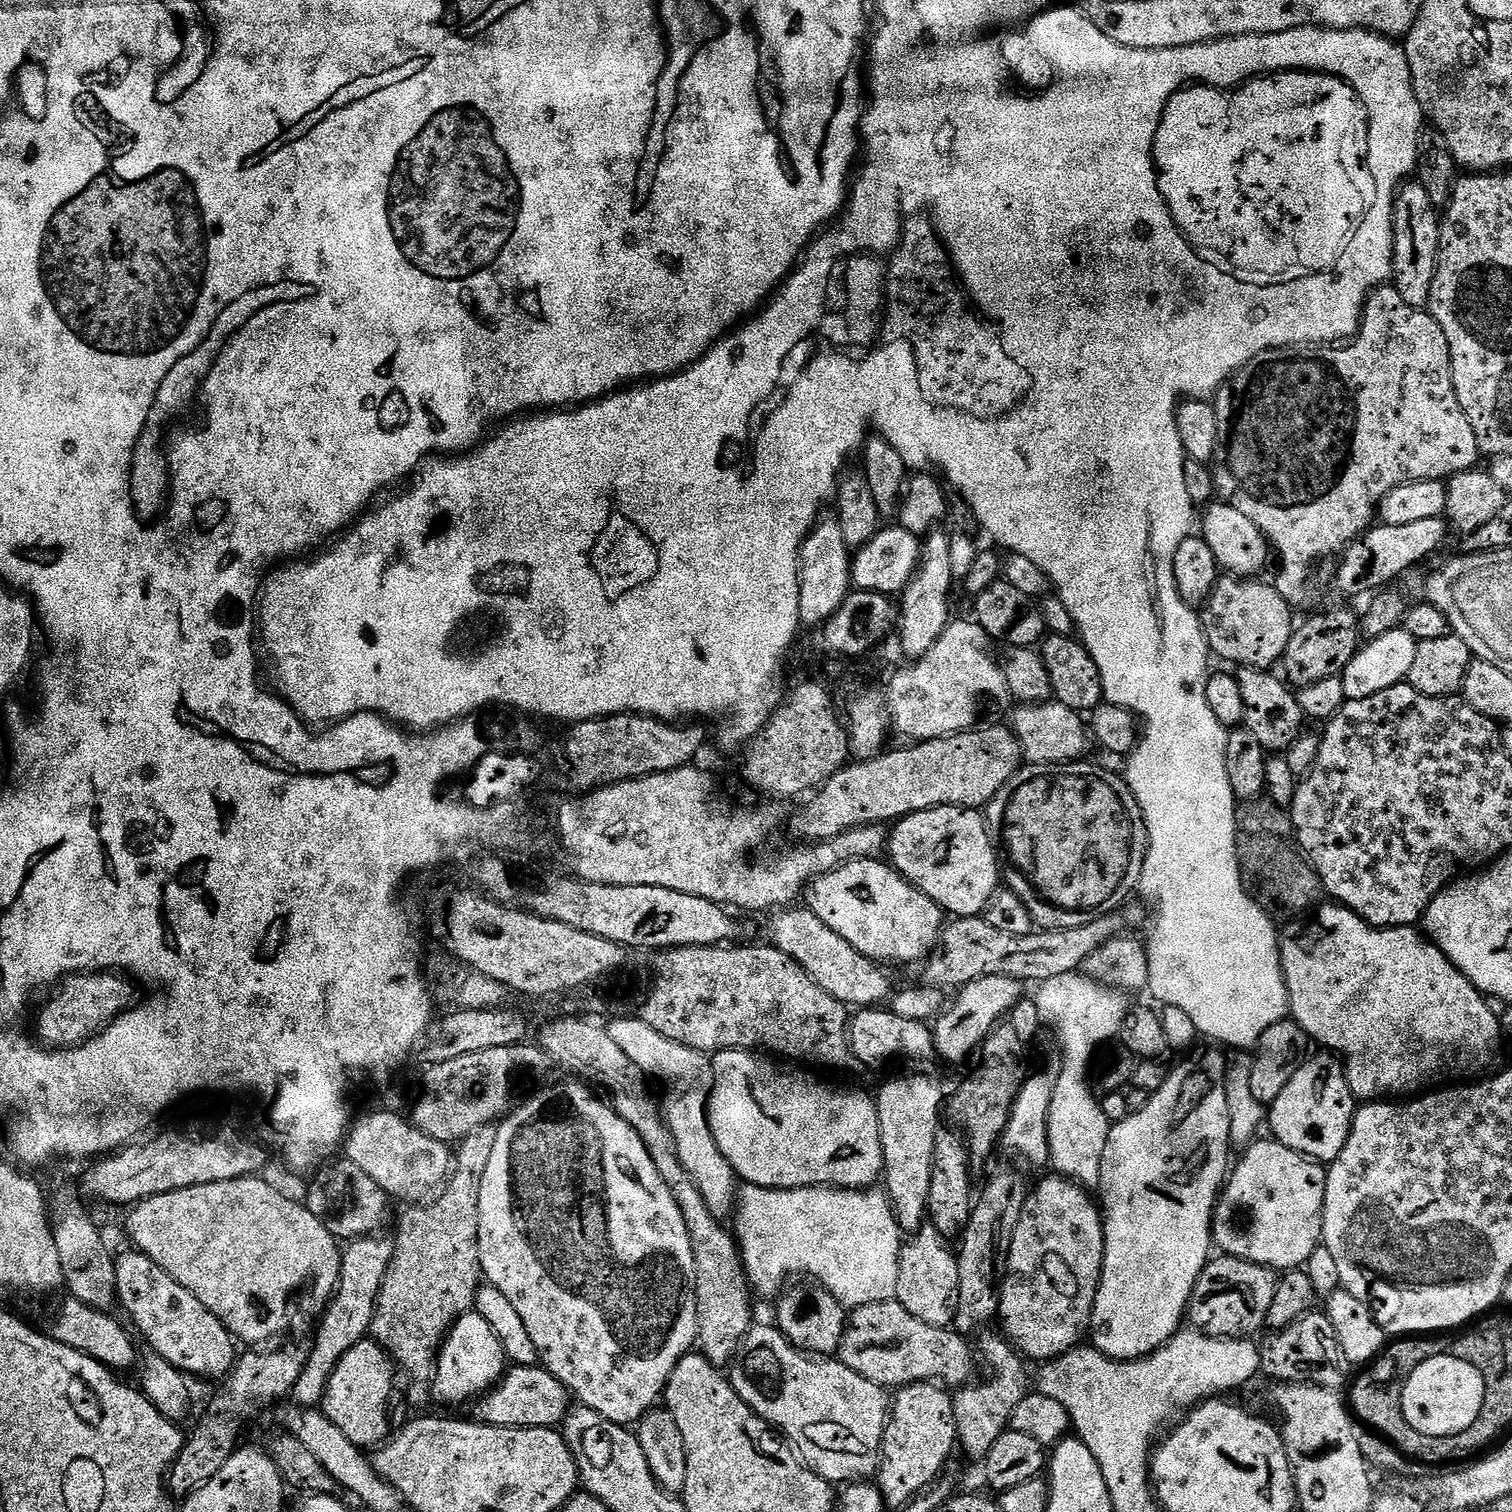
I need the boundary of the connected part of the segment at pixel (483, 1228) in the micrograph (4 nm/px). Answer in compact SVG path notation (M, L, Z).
M567 1078L568 1080L560 1080L557 1084L548 1084L533 1100L528 1100L524 1105L517 1107L515 1110L508 1113L503 1120L499 1121L496 1128L496 1137L494 1138L494 1150L490 1150L490 1160L486 1162L486 1170L480 1173L478 1183L480 1189L476 1197L478 1198L478 1218L476 1225L478 1226L478 1234L476 1235L476 1245L478 1246L478 1254L480 1255L480 1271L483 1279L487 1281L493 1288L498 1291L510 1302L510 1306L514 1306L514 1310L518 1310L518 1318L522 1318L522 1326L526 1326L526 1334L530 1334L530 1342L534 1342L536 1354L539 1363L548 1369L550 1374L554 1374L554 1378L558 1378L558 1382L562 1382L568 1388L569 1393L573 1397L576 1396L583 1407L594 1410L598 1414L602 1414L602 1418L606 1418L615 1424L625 1426L635 1425L641 1418L644 1417L645 1411L651 1409L653 1405L661 1399L664 1386L668 1383L668 1378L674 1366L678 1363L685 1354L693 1351L694 1345L697 1343L696 1338L696 1302L694 1299L694 1254L692 1250L692 1239L686 1230L686 1224L680 1213L680 1207L674 1202L674 1198L670 1194L670 1190L662 1178L658 1174L658 1170L654 1166L654 1162L650 1158L650 1154L646 1150L646 1146L642 1142L642 1138L638 1138L638 1134L625 1120L616 1112L611 1103L607 1099L599 1100L593 1089L587 1083L581 1082L576 1078Z

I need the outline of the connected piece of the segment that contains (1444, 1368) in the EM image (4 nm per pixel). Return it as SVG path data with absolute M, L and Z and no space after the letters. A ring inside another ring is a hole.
M1437 1354L1422 1362L1403 1382L1401 1390L1402 1414L1418 1434L1453 1436L1470 1426L1482 1410L1486 1398L1486 1381L1470 1362L1450 1354Z

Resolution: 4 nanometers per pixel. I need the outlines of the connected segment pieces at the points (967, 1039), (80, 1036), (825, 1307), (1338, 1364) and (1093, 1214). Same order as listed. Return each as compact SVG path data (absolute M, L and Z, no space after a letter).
M991 975L989 977L980 977L975 981L970 981L965 986L961 987L956 997L951 997L950 1003L943 1009L939 1016L931 1025L932 1030L932 1046L937 1057L941 1056L948 1064L960 1064L969 1059L980 1043L991 1033L994 1026L1012 1011L1012 1007L1022 998L1021 981L1004 975Z
M73 974L67 977L45 1002L36 1020L35 1035L39 1043L55 1050L73 1047L95 1036L133 1003L132 988L127 982L120 974Z
M815 1282L804 1283L808 1284L789 1283L787 1287L779 1293L778 1299L775 1301L775 1303L777 1302L776 1320L774 1319L775 1327L780 1329L782 1335L785 1336L798 1351L825 1358L831 1357L840 1351L840 1342L844 1337L846 1327L846 1309L843 1304L838 1302L838 1298L834 1298L834 1294L830 1294L826 1291L821 1284Z
M1309 1310L1303 1316L1298 1317L1292 1324L1273 1331L1272 1336L1259 1345L1260 1349L1260 1371L1266 1377L1273 1376L1276 1382L1307 1382L1319 1384L1321 1388L1339 1389L1339 1384L1344 1380L1344 1368L1346 1361L1340 1352L1338 1338L1334 1334L1334 1326L1330 1326L1327 1315L1323 1311Z
M1051 1174L1036 1189L1032 1188L1027 1193L1027 1200L1024 1203L1024 1209L1021 1211L1021 1216L1017 1220L1017 1225L1014 1226L1012 1239L1007 1241L1006 1248L1008 1248L1008 1269L1003 1269L1002 1282L1004 1278L1004 1285L1002 1283L998 1288L999 1309L998 1325L1002 1331L1002 1335L1021 1357L1027 1358L1029 1361L1047 1362L1054 1360L1056 1357L1066 1354L1070 1349L1077 1347L1081 1343L1080 1340L1085 1339L1086 1333L1089 1331L1092 1323L1092 1307L1096 1301L1096 1291L1100 1285L1100 1275L1102 1274L1102 1266L1104 1265L1104 1221L1102 1219L1101 1209L1098 1207L1097 1201L1092 1200L1087 1191L1076 1181L1067 1179L1059 1174Z

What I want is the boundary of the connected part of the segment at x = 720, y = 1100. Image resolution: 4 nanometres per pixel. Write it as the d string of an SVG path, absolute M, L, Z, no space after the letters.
M728 1048L725 1052L715 1053L712 1060L712 1080L710 1076L710 1091L708 1094L708 1125L714 1142L726 1158L726 1162L744 1184L756 1184L760 1188L843 1188L845 1190L868 1190L872 1184L881 1179L884 1170L882 1158L882 1138L878 1130L878 1110L875 1099L867 1096L860 1088L839 1088L836 1084L827 1084L816 1076L811 1076L803 1067L792 1062L781 1062L768 1054L761 1054L756 1050L742 1048Z

